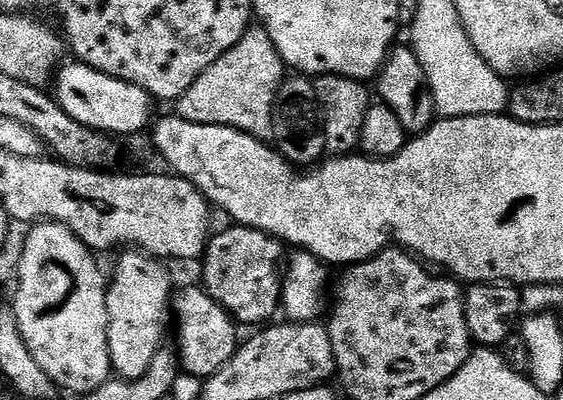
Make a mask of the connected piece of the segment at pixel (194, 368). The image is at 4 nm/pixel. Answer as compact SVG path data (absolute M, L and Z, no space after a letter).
M201 286L186 287L172 299L172 319L178 322L176 354L183 372L209 377L215 375L238 351L240 338L235 320Z

